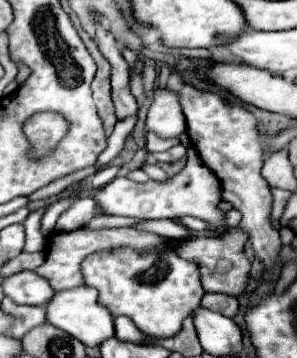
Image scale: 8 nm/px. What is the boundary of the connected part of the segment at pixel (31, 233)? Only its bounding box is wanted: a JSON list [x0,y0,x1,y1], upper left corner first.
[23,209,47,253]

